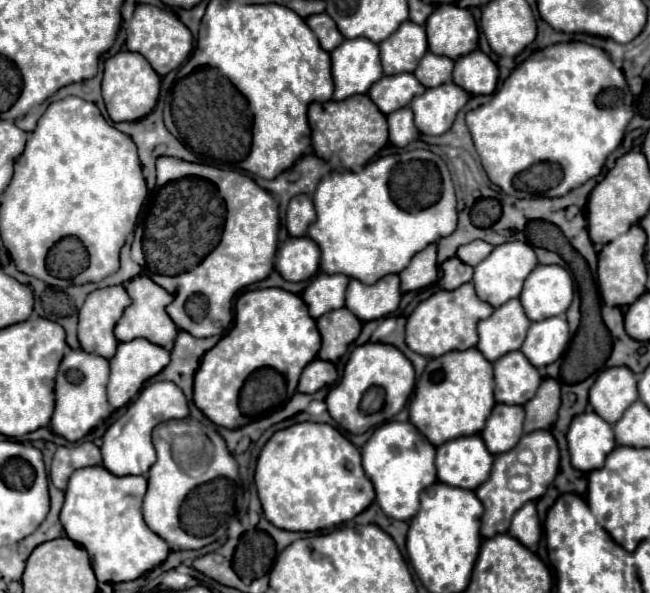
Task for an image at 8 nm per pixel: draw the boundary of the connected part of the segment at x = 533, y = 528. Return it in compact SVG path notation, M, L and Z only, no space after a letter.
M526 503L526 507L522 507L520 511L514 513L508 533L514 535L526 547L532 547L538 543L542 529L540 529L540 519L538 519L534 503Z

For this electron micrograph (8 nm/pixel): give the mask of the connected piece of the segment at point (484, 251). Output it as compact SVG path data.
M476 239L476 241L468 243L468 245L462 245L462 247L458 249L456 257L458 257L460 261L464 261L464 263L468 263L468 265L474 267L474 265L478 265L482 259L486 259L486 255L490 255L492 249L494 249L494 247L492 247L490 243Z

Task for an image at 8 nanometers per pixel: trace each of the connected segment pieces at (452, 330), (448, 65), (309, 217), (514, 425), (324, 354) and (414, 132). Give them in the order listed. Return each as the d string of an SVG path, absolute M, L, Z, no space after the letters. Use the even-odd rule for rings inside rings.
M464 283L458 291L438 291L426 301L422 301L406 323L406 345L424 357L440 357L448 351L464 351L478 343L476 325L480 319L492 315L492 307L480 301L474 293L472 283Z
M426 53L418 65L418 69L414 71L416 79L424 85L424 87L438 87L442 83L450 83L452 81L452 69L454 69L454 61L446 59L442 55L434 55L434 53Z
M296 195L286 211L286 229L292 237L306 235L308 225L314 221L314 205L308 195Z
M498 403L492 409L492 415L486 421L486 427L480 433L480 437L484 439L492 455L500 455L516 447L518 439L522 437L522 423L524 423L522 407L510 407Z
M346 307L322 315L320 319L316 319L316 323L322 335L318 359L326 359L330 363L336 363L348 351L362 329L360 319L354 317Z
M410 107L387 115L387 123L389 142L396 147L406 147L418 137L418 129L414 127L414 115Z

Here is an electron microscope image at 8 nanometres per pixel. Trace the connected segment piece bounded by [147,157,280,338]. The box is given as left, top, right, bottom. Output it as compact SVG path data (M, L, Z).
M158 157L156 160L156 188L161 188L182 177L206 177L216 187L226 206L226 219L218 247L196 267L177 276L150 273L150 278L164 287L174 301L166 307L170 319L178 329L188 331L196 338L223 335L233 324L236 293L244 287L258 283L274 270L274 259L278 248L278 201L272 193L254 183L248 175L237 169L220 169L204 163L192 163L176 157Z

